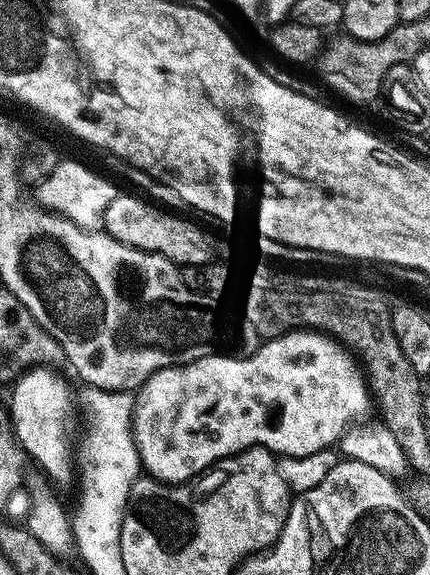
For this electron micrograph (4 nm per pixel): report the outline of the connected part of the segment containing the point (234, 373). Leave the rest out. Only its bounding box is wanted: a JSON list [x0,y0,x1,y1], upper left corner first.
[132,329,374,483]

